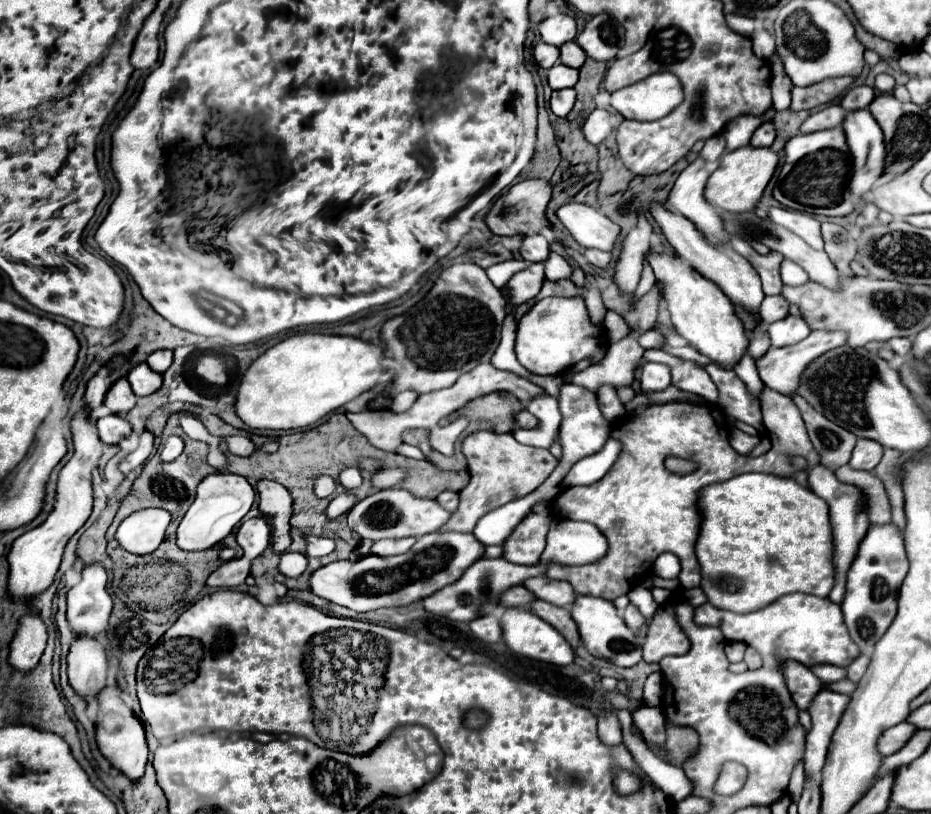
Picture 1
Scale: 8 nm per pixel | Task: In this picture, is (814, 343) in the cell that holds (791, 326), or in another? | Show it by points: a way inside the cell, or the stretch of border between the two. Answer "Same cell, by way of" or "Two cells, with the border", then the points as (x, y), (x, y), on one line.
Two cells, with the border (772, 347), (784, 348), (785, 346), (798, 344), (801, 340), (805, 340), (812, 331)

